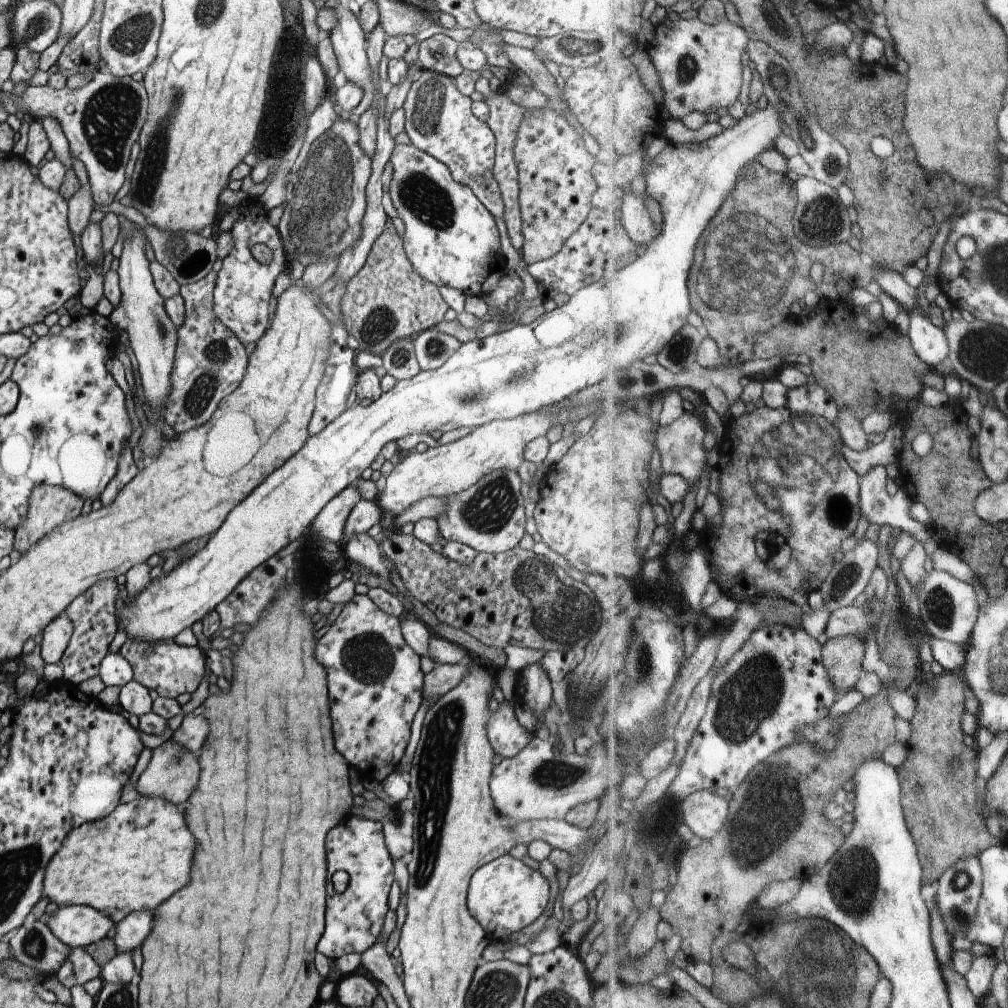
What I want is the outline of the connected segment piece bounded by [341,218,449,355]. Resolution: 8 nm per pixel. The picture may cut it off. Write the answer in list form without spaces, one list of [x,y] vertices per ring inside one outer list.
[[[389,218],[384,232],[374,241],[366,264],[347,282],[341,298],[342,322],[358,340],[360,349],[380,355],[395,340],[414,338],[423,330],[436,327],[444,318],[449,306],[438,287],[414,270],[406,256],[403,239]]]

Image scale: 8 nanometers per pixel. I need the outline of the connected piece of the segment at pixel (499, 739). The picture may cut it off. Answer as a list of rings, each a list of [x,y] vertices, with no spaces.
[[[502,700],[488,722],[488,738],[496,755],[510,758],[522,752],[530,740],[531,732],[522,727],[514,715],[513,702]]]

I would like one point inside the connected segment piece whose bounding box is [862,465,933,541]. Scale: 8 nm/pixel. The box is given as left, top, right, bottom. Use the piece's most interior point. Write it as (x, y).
(881, 505)

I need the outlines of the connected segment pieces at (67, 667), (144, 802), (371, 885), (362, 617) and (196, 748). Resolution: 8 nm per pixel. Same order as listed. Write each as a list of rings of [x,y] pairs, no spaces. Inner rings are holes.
[[[115,579],[100,580],[92,585],[90,590],[78,596],[65,610],[66,616],[72,622],[73,633],[68,648],[62,654],[59,665],[63,670],[63,680],[77,687],[89,678],[98,677],[100,663],[110,652],[108,647],[114,639],[117,630],[116,596],[118,596],[118,583]]]
[[[136,797],[132,802],[120,803],[114,812],[96,822],[87,822],[66,834],[60,850],[50,858],[44,874],[42,896],[57,906],[84,905],[106,915],[123,917],[132,912],[154,911],[168,900],[178,888],[190,882],[190,868],[196,840],[186,826],[184,806],[170,804],[164,798]]]
[[[348,815],[330,830],[325,847],[327,904],[325,929],[318,941],[317,952],[335,960],[344,954],[361,954],[376,944],[389,911],[389,892],[395,878],[392,858],[386,848],[384,826],[380,821]],[[337,870],[344,870],[349,875],[348,888],[341,894],[332,883]]]
[[[356,594],[354,597],[345,604],[344,609],[335,621],[335,623],[330,627],[326,635],[321,638],[316,644],[316,658],[326,666],[326,682],[327,691],[329,692],[329,706],[330,706],[330,719],[331,728],[334,739],[334,744],[336,750],[344,757],[347,764],[355,769],[356,772],[362,778],[370,778],[372,780],[377,780],[382,783],[385,778],[388,778],[390,774],[397,771],[400,759],[404,756],[404,751],[406,750],[406,745],[410,742],[410,726],[412,726],[412,720],[418,712],[422,702],[422,684],[425,674],[421,670],[420,657],[404,640],[402,636],[400,619],[395,616],[390,616],[386,614],[384,610],[380,610],[372,600],[370,596],[364,594]]]
[[[185,715],[180,727],[173,732],[169,741],[180,744],[184,750],[188,750],[197,756],[204,746],[204,742],[206,742],[208,730],[208,722],[203,715]]]

